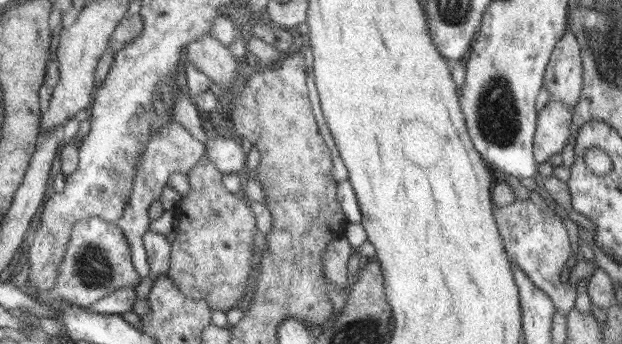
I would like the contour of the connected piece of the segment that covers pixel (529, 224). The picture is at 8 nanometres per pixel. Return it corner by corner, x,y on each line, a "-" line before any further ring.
530,199
516,200
508,206
496,205
494,211
513,267
519,266
540,290
551,297
552,302
555,302
556,312
568,314
575,308
576,292
568,282
560,282
562,268
572,254
572,244
562,217
538,207

